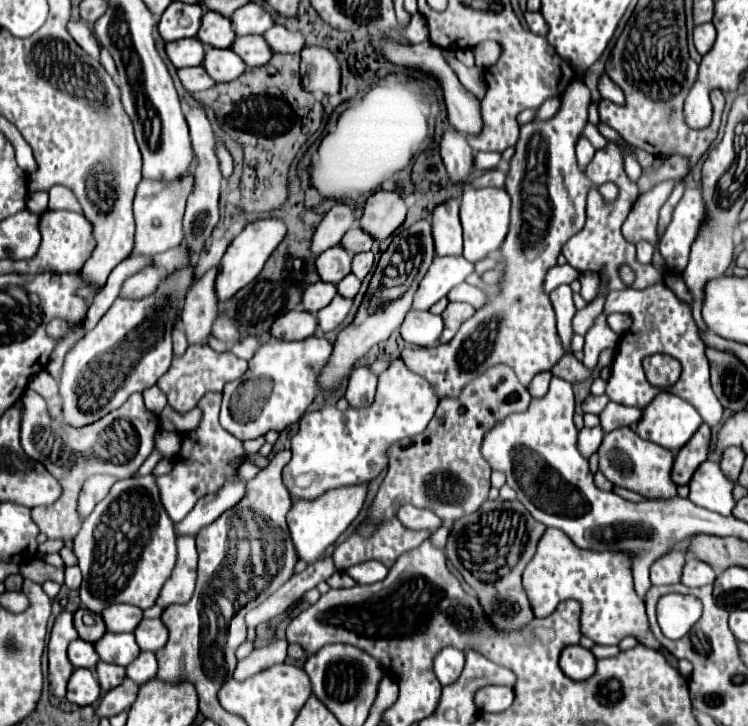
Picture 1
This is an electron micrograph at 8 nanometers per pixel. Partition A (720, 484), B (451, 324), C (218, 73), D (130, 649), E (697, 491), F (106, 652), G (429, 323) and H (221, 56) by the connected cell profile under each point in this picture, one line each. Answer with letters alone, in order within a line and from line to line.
A E
B
C H
D F
G

